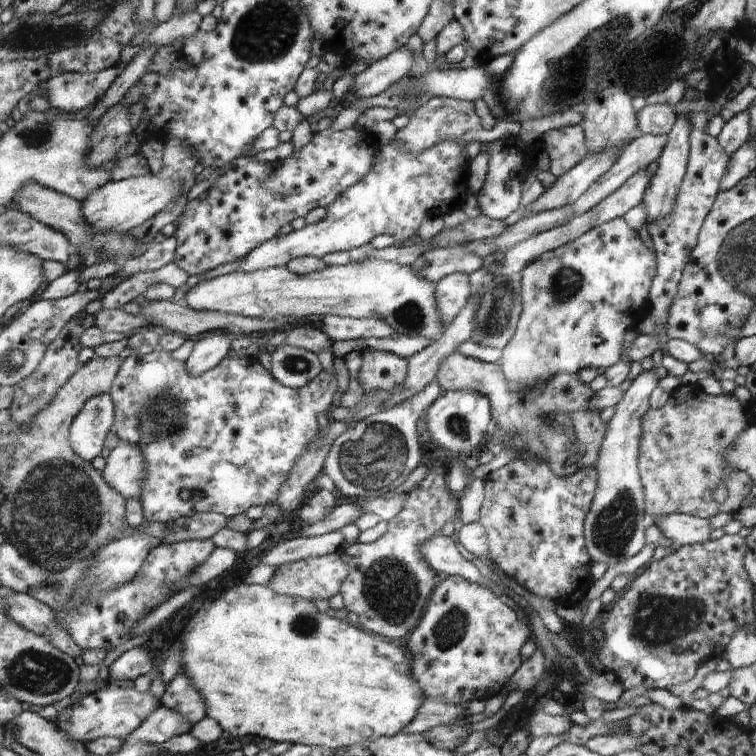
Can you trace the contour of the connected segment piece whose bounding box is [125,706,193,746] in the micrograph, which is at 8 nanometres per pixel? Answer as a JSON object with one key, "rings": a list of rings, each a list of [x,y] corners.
{"rings":[[[160,706],[125,741],[134,742],[134,740],[140,740],[140,742],[160,746],[168,738],[184,734],[184,730],[188,732],[188,730],[192,729],[192,726],[193,724],[190,724],[182,714],[178,714],[174,710],[168,710],[166,706]]]}

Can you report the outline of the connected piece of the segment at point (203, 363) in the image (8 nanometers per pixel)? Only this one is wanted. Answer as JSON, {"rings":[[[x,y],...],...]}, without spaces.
{"rings":[[[224,332],[208,334],[195,342],[194,349],[184,366],[190,371],[192,376],[202,376],[208,370],[218,366],[223,358],[230,352],[230,343],[232,336]]]}

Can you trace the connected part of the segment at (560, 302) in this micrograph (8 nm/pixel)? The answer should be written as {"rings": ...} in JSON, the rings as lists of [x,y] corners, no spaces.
{"rings":[[[623,216],[616,218],[616,220],[610,220],[610,222],[606,222],[606,224],[596,226],[596,228],[592,228],[592,230],[585,232],[582,236],[577,236],[576,240],[567,242],[564,246],[559,246],[557,249],[544,252],[535,262],[530,262],[521,272],[520,292],[522,312],[520,313],[510,342],[503,348],[502,356],[495,362],[502,368],[506,380],[508,380],[508,386],[510,386],[512,390],[534,389],[535,386],[547,385],[548,382],[558,377],[559,374],[576,374],[586,368],[595,368],[596,370],[599,368],[608,369],[612,364],[616,364],[616,362],[620,360],[620,356],[622,356],[624,334],[626,334],[626,332],[630,330],[630,326],[634,324],[634,314],[632,314],[632,312],[634,312],[634,306],[636,306],[636,304],[644,306],[646,294],[648,294],[648,290],[651,290],[650,284],[652,284],[655,278],[656,268],[658,268],[658,255],[652,252],[652,250],[644,244],[642,239],[640,239],[638,233],[626,224],[626,220],[624,220]]]}

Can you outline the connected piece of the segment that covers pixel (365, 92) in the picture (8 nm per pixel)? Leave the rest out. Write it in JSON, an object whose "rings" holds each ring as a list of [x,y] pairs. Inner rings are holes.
{"rings":[[[405,46],[390,56],[367,66],[366,70],[354,77],[348,92],[356,98],[372,98],[388,90],[396,80],[408,75],[416,56]]]}

